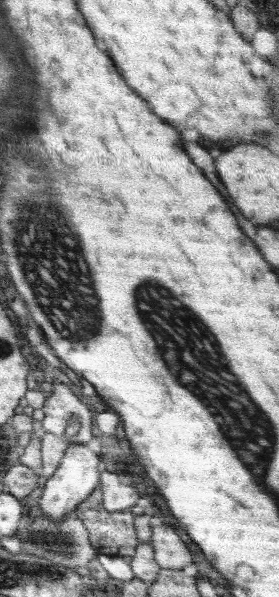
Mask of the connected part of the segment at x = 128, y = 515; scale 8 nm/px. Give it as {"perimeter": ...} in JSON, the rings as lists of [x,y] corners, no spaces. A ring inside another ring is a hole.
{"perimeter":[[[98,486],[73,513],[85,524],[99,556],[134,555],[140,543],[135,530],[135,515],[130,510],[106,511],[102,495],[102,488]]]}

